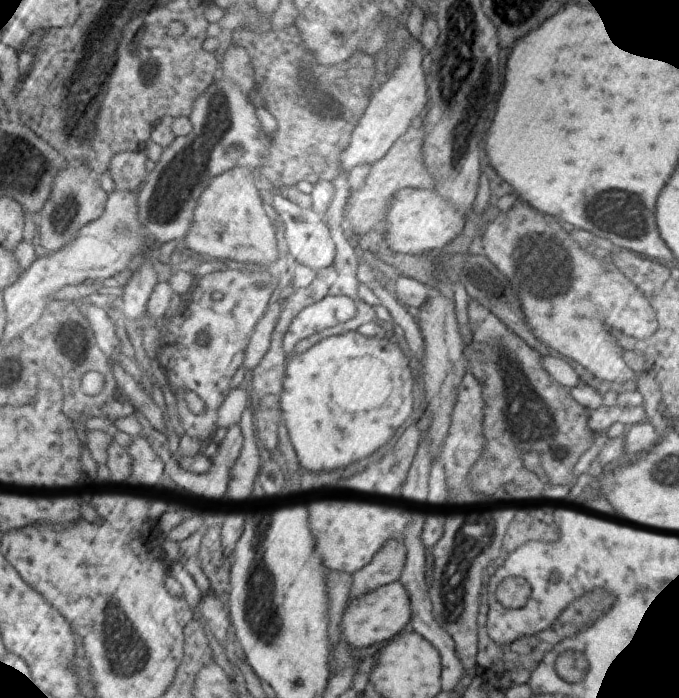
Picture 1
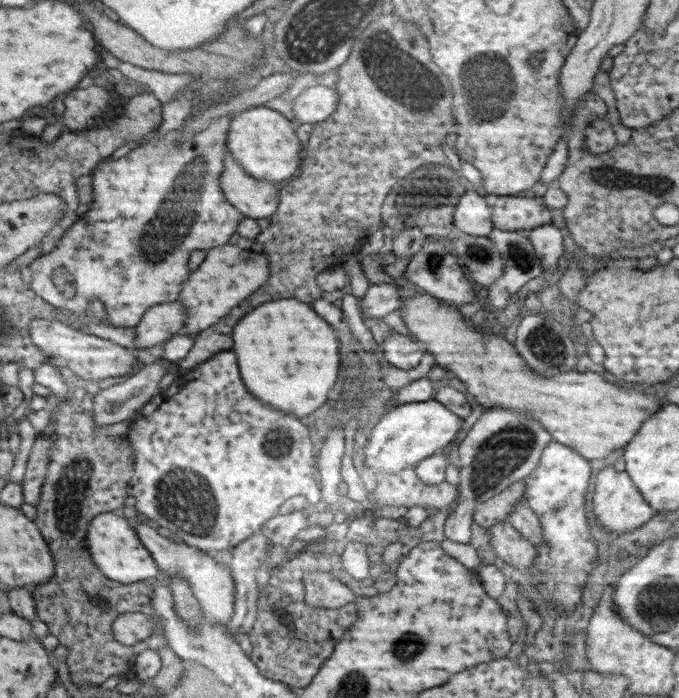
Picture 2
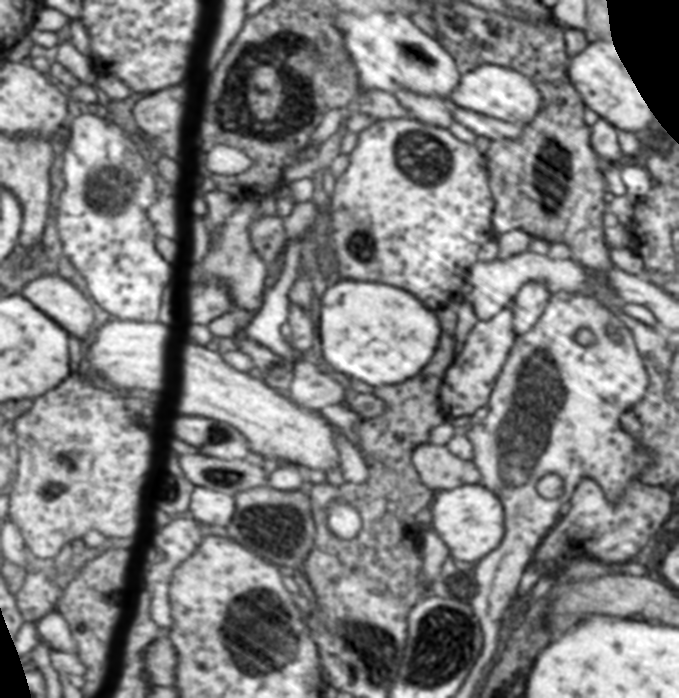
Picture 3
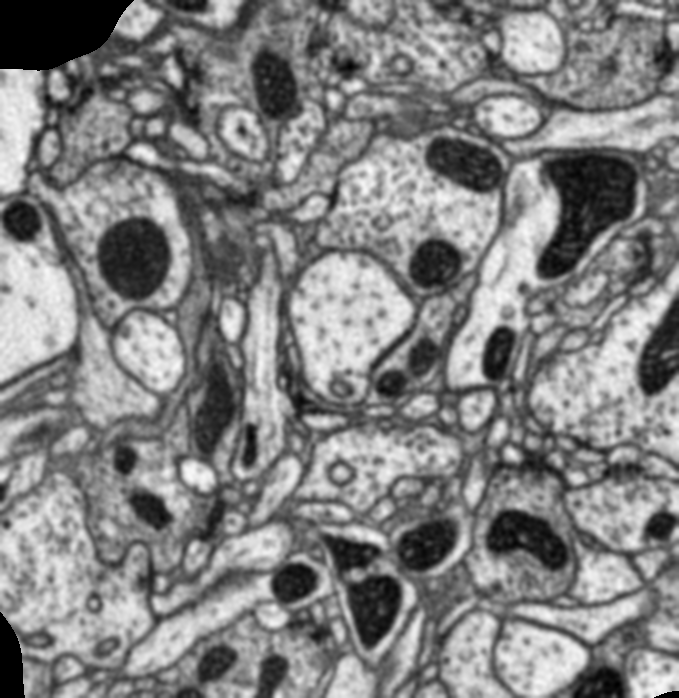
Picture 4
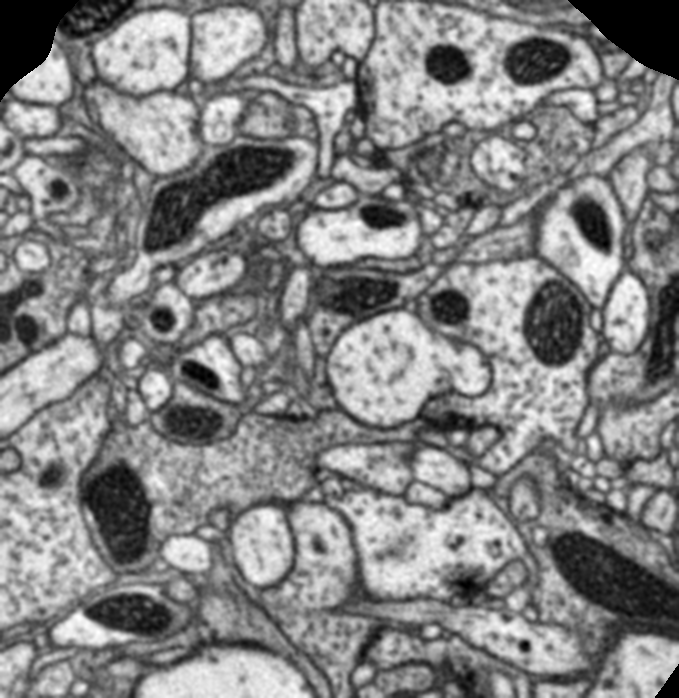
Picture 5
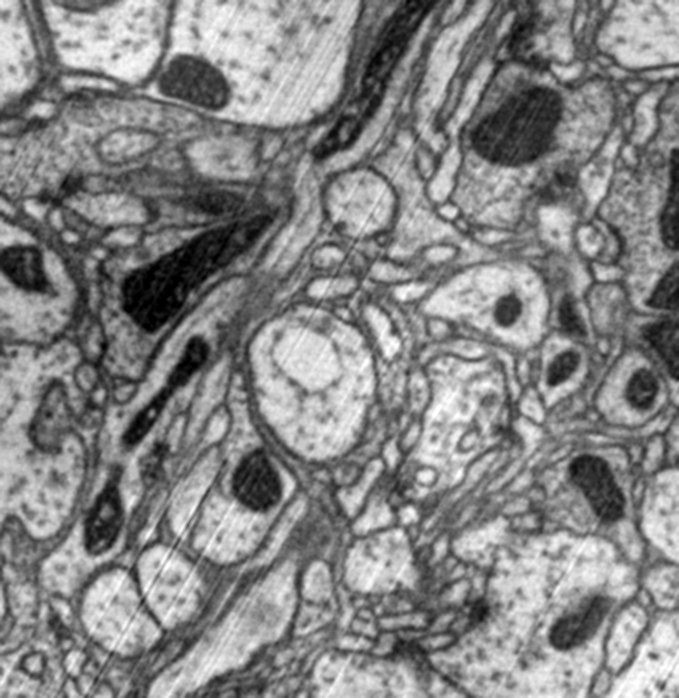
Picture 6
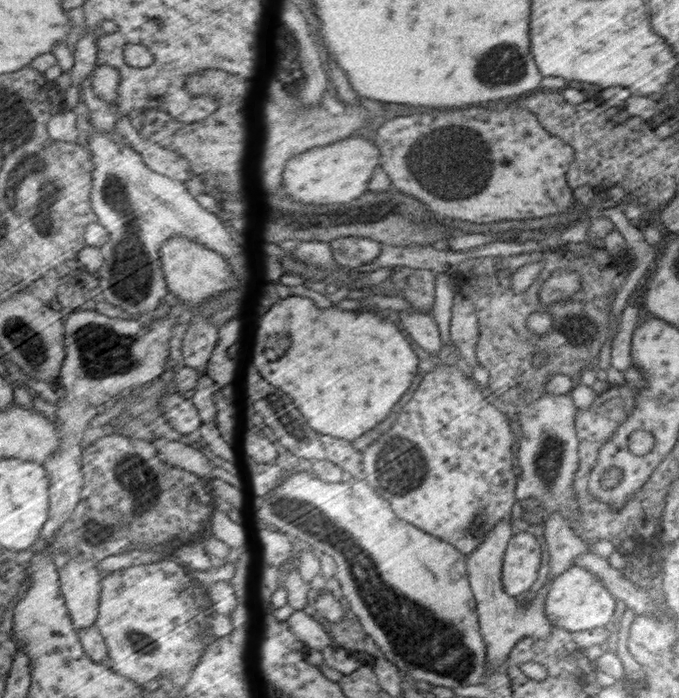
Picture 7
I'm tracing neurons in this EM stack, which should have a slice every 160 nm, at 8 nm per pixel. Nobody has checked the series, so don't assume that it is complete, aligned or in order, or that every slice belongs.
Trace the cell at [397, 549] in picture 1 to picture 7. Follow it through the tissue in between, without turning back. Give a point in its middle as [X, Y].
[502, 621]

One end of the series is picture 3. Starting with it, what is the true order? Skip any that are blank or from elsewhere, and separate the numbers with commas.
3, 2, 5, 4, 7, 1, 6

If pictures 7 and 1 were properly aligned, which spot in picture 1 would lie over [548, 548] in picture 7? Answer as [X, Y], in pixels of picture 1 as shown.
[426, 612]

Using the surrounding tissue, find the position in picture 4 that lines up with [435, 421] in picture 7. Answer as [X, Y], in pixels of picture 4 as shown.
[392, 230]

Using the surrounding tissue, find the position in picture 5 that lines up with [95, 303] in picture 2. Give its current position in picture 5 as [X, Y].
[507, 531]

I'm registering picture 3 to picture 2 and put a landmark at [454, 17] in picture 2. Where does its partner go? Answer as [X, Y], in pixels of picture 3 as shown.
[306, 697]

